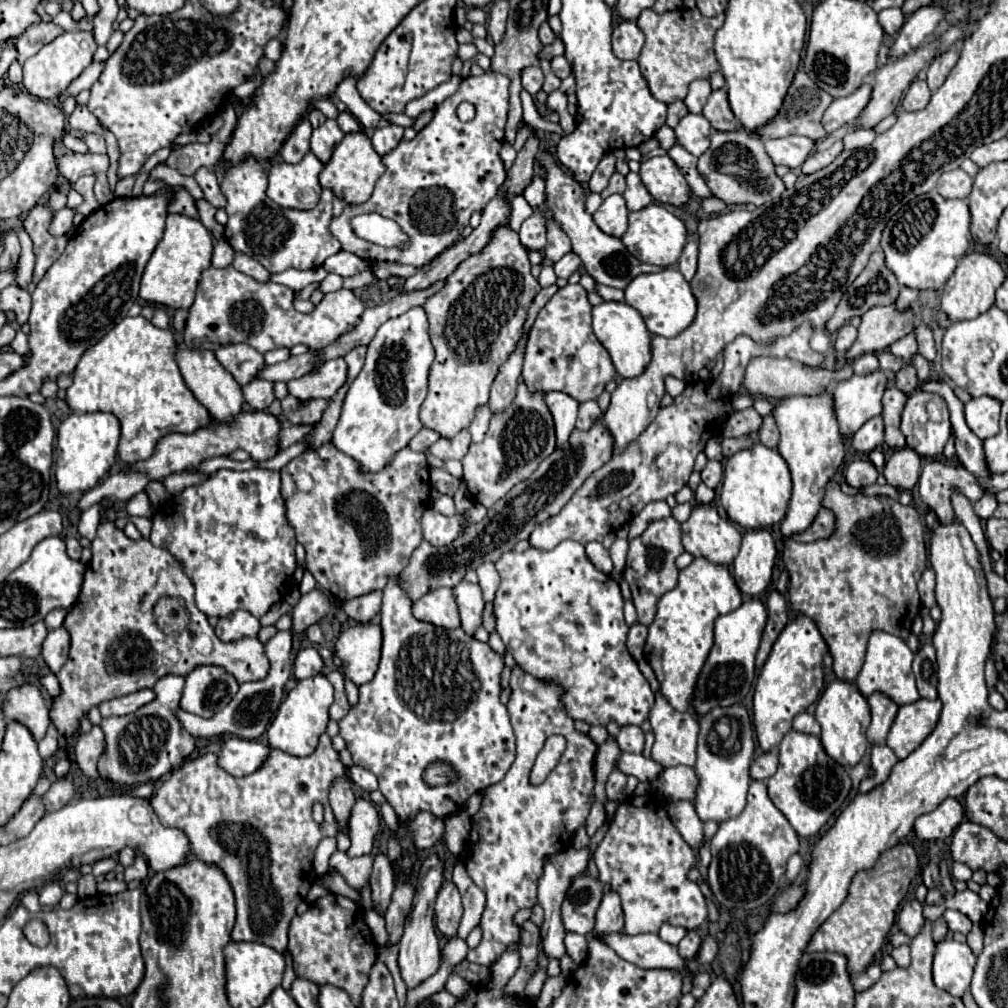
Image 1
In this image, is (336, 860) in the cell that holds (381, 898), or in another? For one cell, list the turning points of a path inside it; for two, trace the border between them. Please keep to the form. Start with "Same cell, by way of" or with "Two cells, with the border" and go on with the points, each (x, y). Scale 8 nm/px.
Two cells, with the border (376, 910), (375, 903), (374, 901), (372, 901), (371, 896), (370, 877), (373, 867), (374, 855), (376, 855), (376, 853), (382, 850)

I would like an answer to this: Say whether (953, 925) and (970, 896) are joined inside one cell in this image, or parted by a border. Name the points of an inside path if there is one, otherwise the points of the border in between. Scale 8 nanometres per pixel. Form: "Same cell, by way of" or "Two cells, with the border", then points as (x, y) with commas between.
Two cells, with the border (948, 909), (960, 911), (973, 924)

